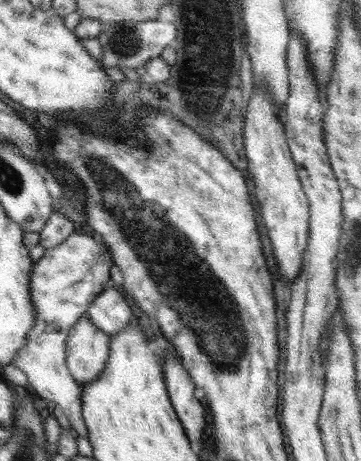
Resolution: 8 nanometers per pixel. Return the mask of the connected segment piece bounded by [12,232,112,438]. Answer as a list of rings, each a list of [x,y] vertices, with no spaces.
[[[72,233],[62,244],[54,248],[46,249],[39,261],[36,261],[29,275],[30,298],[36,310],[36,319],[32,329],[28,331],[26,345],[12,357],[12,366],[20,368],[29,382],[29,386],[39,396],[44,404],[60,406],[70,426],[76,430],[78,436],[88,437],[88,428],[81,414],[82,386],[78,384],[70,374],[66,364],[66,339],[70,329],[87,312],[90,303],[106,288],[111,285],[110,268],[112,260],[106,260],[104,252],[108,252],[108,246],[102,242],[99,236]]]

